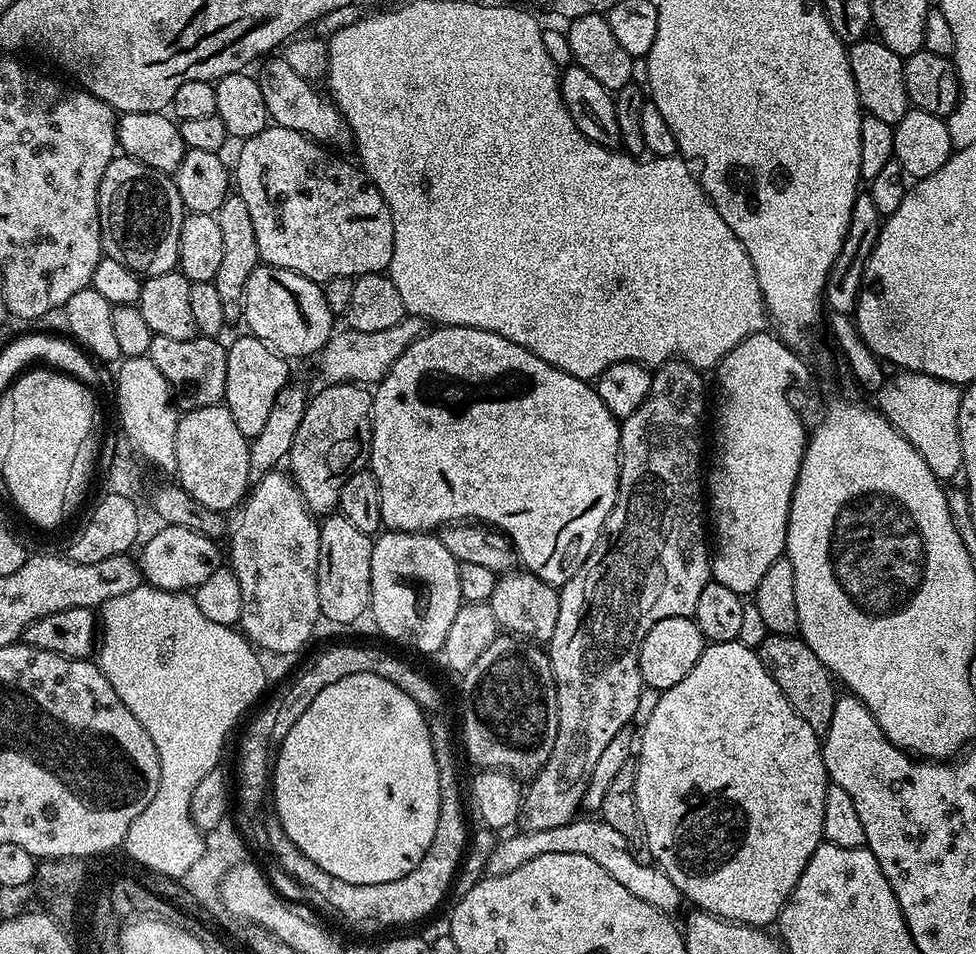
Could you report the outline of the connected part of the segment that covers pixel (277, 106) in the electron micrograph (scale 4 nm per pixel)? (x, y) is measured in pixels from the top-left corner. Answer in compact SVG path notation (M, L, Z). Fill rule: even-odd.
M276 58L265 59L259 65L260 72L255 73L258 90L262 90L262 99L266 101L269 121L277 128L301 132L308 139L333 149L344 148L347 144L349 147L353 143L352 131L331 99L323 91L315 92L313 85L299 77L286 60L272 59Z

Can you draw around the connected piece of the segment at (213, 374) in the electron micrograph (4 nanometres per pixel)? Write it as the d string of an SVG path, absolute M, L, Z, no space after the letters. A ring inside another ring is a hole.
M199 334L185 340L153 335L147 357L154 362L154 366L158 366L158 370L162 370L162 378L166 378L169 388L172 389L172 399L177 409L189 412L223 401L228 350L220 342L219 339Z

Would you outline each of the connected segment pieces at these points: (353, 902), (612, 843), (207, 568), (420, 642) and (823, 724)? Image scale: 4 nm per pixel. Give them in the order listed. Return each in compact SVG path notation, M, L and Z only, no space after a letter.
M444 724L431 725L432 729L432 745L436 751L436 761L440 767L440 809L438 810L438 830L434 830L434 842L430 842L430 850L426 850L426 854L422 858L422 862L418 862L418 866L414 866L414 870L410 870L410 874L406 874L402 878L398 878L394 882L378 882L374 886L358 886L350 882L342 882L342 878L334 878L334 874L326 874L326 870L322 870L322 866L314 866L314 862L310 862L310 858L306 858L306 854L302 854L298 850L298 846L294 846L294 842L290 842L290 838L286 838L286 834L279 830L273 830L268 836L268 848L276 855L276 860L280 863L280 868L288 876L293 876L298 883L304 888L309 888L316 896L321 896L338 915L344 920L349 920L356 928L365 928L368 932L376 932L379 928L388 928L391 924L412 924L415 920L420 920L423 916L428 916L440 903L444 900L444 895L448 892L448 887L452 884L452 879L456 876L456 871L460 868L460 859L464 856L464 847L468 844L468 829L470 828L470 820L468 816L460 820L460 817L466 814L466 800L461 797L456 800L456 793L462 790L461 779L452 780L454 773L452 769L458 766L456 752L452 749L452 732Z
M577 818L562 826L523 830L524 832L518 833L517 836L508 836L505 840L498 841L496 849L488 856L487 875L510 874L518 870L518 866L530 862L530 858L538 858L542 854L586 854L586 858L598 862L598 866L602 866L612 878L617 879L622 886L626 886L626 890L630 890L630 894L634 894L636 898L650 902L659 912L676 914L680 904L682 905L678 886L674 886L674 882L670 882L670 878L662 869L656 867L655 863L647 859L639 860L631 852L631 848L634 848L633 841L618 834L614 826L610 826L602 818L588 819L592 820Z
M163 525L139 549L138 567L143 579L151 586L172 591L194 590L221 567L219 543L188 527Z
M384 530L373 539L370 558L370 617L378 631L386 637L408 644L420 652L439 653L445 644L446 633L454 614L458 614L462 603L458 586L460 564L440 541L439 535L427 532L394 532Z
M769 634L761 642L758 655L768 673L774 678L774 682L778 682L782 694L786 694L790 706L794 706L794 710L817 734L827 732L830 720L834 718L838 691L836 692L837 685L832 673L818 658L818 654L814 654L814 650L810 650L810 646L799 635Z

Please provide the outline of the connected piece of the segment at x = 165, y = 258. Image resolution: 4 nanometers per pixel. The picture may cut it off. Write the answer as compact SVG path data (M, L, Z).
M117 155L106 166L98 190L98 210L100 211L100 242L107 259L122 262L130 271L141 278L157 276L173 271L177 267L178 234L186 209L178 194L175 179L167 172L159 172L133 156Z

